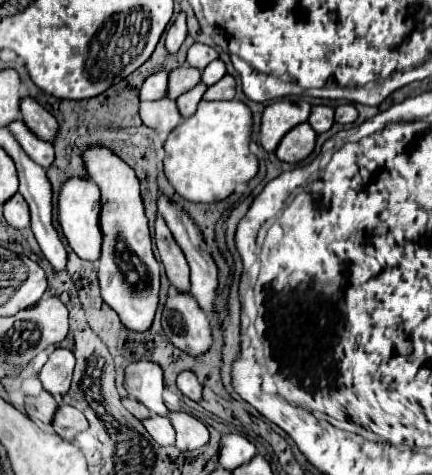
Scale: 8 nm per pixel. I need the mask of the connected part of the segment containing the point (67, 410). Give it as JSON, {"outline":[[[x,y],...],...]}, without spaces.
{"outline":[[[60,406],[54,414],[52,420],[52,428],[54,432],[64,438],[64,440],[74,440],[78,432],[88,430],[88,420],[84,418],[84,414],[72,406]]]}

